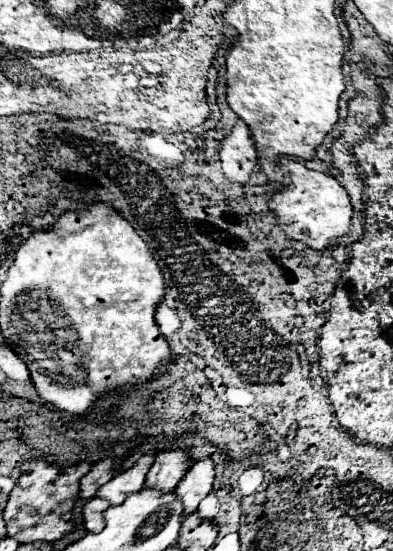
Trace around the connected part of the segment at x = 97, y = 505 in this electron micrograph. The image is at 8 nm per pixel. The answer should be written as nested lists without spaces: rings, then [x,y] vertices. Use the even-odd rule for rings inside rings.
[[[90,499],[84,507],[82,507],[82,523],[88,531],[100,531],[104,525],[102,521],[102,511],[106,511],[106,507],[110,507],[108,501],[102,499]]]

